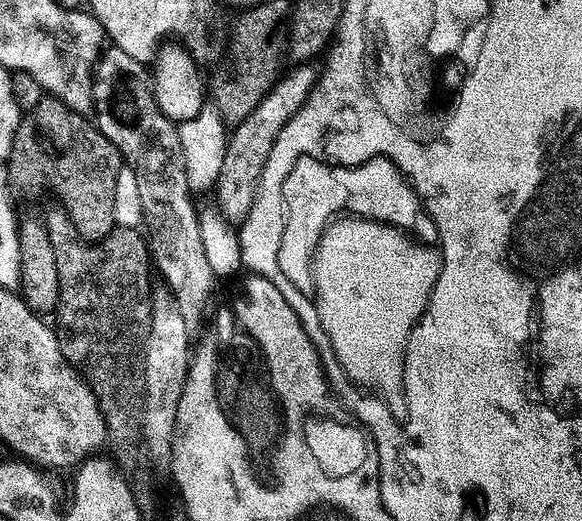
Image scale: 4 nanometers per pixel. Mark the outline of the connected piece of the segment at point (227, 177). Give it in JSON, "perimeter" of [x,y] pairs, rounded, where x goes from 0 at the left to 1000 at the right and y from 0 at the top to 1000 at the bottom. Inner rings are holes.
{"perimeter":[[[510,123],[502,129],[505,134],[498,142],[497,136],[485,140],[466,169],[466,177],[459,177],[459,184],[445,200],[445,207],[438,207],[438,215],[431,215],[424,230],[399,244],[376,305],[369,351],[369,367],[373,365],[369,393],[392,426],[412,430],[431,407],[431,392],[438,392],[442,363],[459,307],[466,299],[466,284],[473,284],[479,253],[486,253],[490,240],[521,207],[531,190],[531,180],[545,163],[548,142],[534,129],[531,123]]]}

